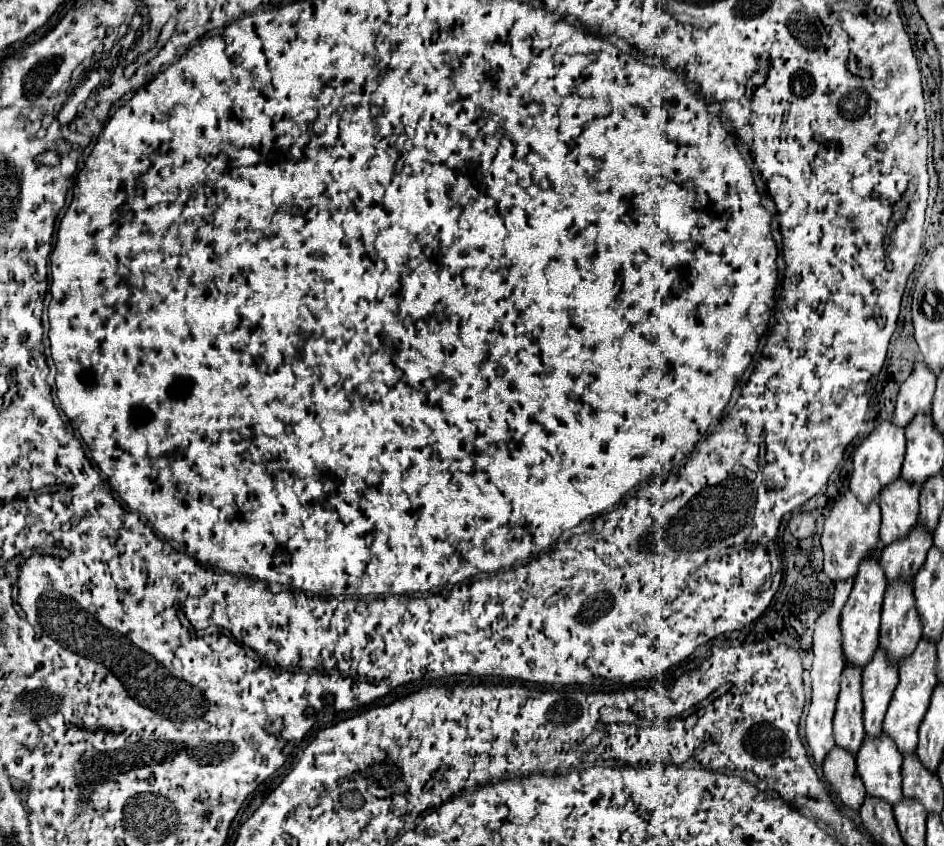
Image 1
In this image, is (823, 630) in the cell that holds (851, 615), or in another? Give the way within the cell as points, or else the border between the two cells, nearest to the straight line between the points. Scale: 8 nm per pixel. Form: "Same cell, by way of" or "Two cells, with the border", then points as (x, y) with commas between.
Two cells, with the border (845, 663), (842, 650), (841, 613), (851, 594), (853, 588), (852, 580)

